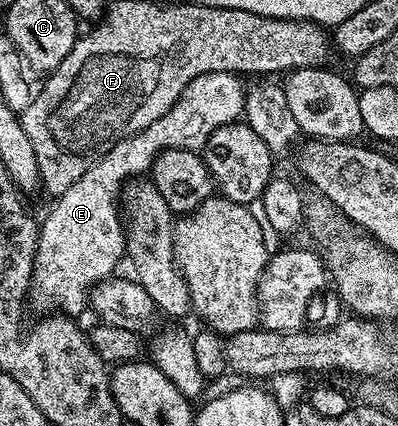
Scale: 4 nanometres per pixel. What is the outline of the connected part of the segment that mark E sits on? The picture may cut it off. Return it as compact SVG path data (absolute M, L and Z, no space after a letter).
M226 71L225 73L205 73L201 77L193 77L189 85L177 97L173 109L165 113L165 117L157 117L153 125L141 129L128 139L121 140L105 157L101 157L63 195L54 200L51 212L41 219L39 229L39 245L35 254L35 269L31 274L31 289L29 292L30 306L35 306L39 313L55 313L58 307L71 307L74 303L86 304L89 292L99 282L104 273L111 273L125 255L127 237L125 223L121 218L121 196L125 184L132 177L143 177L150 172L153 161L165 149L185 149L199 151L209 141L209 137L221 125L236 122L243 115L243 106L247 96L247 87L238 74Z

